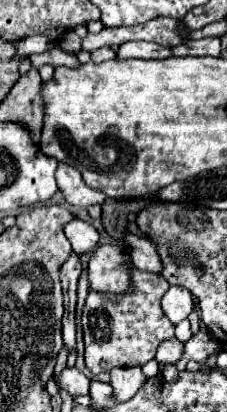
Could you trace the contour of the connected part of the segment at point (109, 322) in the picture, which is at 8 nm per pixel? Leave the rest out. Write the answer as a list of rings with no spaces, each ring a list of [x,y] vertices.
[[[136,267],[130,269],[132,275],[132,291],[128,293],[100,293],[88,291],[88,299],[82,313],[82,329],[84,329],[84,361],[86,367],[98,375],[104,371],[112,371],[114,367],[134,367],[144,365],[156,355],[156,349],[162,341],[174,337],[174,325],[164,315],[160,307],[160,295],[168,291],[168,281],[162,275],[140,271]]]

